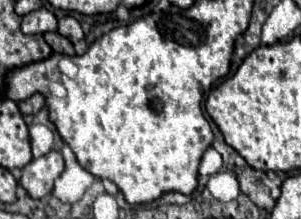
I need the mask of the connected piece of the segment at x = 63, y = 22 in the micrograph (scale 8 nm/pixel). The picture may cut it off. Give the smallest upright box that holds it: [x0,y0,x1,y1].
[57,16,85,44]

